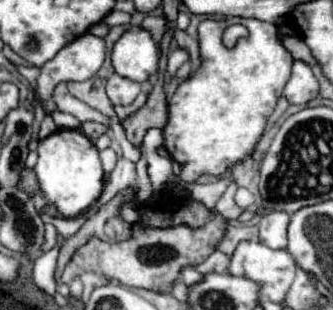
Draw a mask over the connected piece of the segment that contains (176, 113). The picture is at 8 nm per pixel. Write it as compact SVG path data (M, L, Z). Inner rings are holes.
M228 17L226 21L214 21L206 19L198 27L200 35L200 59L202 65L178 85L174 95L168 101L168 123L162 129L164 131L164 147L170 153L170 157L182 165L180 181L194 183L200 175L222 175L226 169L232 169L234 165L242 163L246 157L250 157L266 129L266 121L270 113L274 111L282 89L290 77L292 69L292 55L278 39L278 31L274 23L258 21L258 19L244 19L244 17ZM240 23L250 31L250 37L238 39L238 43L228 49L222 43L222 33L228 25Z

